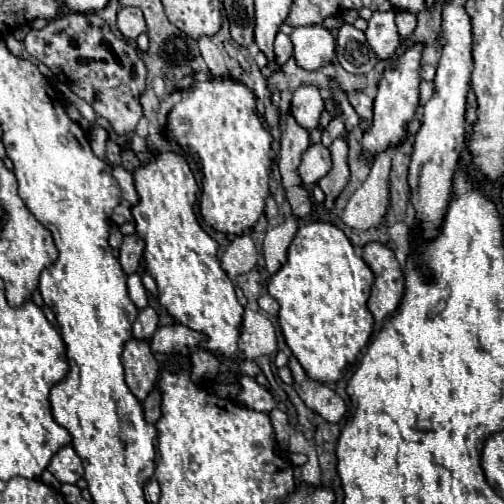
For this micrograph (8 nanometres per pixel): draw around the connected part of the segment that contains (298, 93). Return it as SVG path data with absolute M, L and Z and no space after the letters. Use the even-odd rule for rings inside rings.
M298 87L292 95L290 113L300 127L306 131L314 129L320 121L320 113L324 109L324 101L316 87Z

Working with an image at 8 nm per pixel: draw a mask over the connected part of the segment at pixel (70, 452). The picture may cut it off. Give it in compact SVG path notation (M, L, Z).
M68 445L68 447L62 447L50 461L48 465L48 471L60 481L60 483L76 483L82 475L84 475L84 469L82 469L82 461L80 457L74 453L74 449Z

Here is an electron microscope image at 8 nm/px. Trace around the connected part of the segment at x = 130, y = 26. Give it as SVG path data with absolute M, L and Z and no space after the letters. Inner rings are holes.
M120 7L116 25L126 39L136 39L140 33L146 31L146 21L138 7Z

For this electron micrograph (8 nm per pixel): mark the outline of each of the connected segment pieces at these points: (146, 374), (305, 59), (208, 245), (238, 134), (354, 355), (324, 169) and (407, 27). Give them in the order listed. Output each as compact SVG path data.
M130 339L122 353L122 365L126 369L126 385L138 401L144 401L156 387L160 365L156 363L148 341Z
M322 25L316 27L296 27L292 37L294 59L304 71L316 71L330 65L336 57L334 37Z
M152 147L148 151L150 151L150 159L142 161L142 165L138 165L132 173L134 187L136 187L136 193L138 193L138 203L134 203L130 209L132 209L134 221L136 221L136 235L146 243L146 249L144 249L146 269L156 281L156 287L158 287L158 293L160 293L158 301L168 309L168 313L178 323L208 335L208 341L202 343L204 349L208 349L212 353L220 351L226 357L232 357L232 359L240 361L236 341L238 341L238 327L242 323L244 309L236 299L236 291L234 291L232 281L228 279L228 275L220 267L218 243L204 233L204 229L200 227L198 217L194 213L198 185L196 185L196 179L192 175L192 171L190 171L188 159L180 153L154 151Z
M206 79L194 81L190 89L182 89L182 101L168 113L166 127L172 139L182 145L186 153L196 153L202 165L202 197L200 215L206 225L226 235L244 235L264 215L264 201L270 195L270 143L272 137L264 123L256 117L256 99L242 83L234 79Z
M310 221L298 227L288 261L268 281L268 293L280 303L280 329L310 379L340 381L368 345L374 331L374 317L368 311L372 283L372 269L354 253L352 243L336 225Z
M318 143L318 145L310 145L306 149L306 153L302 155L302 163L300 163L300 177L302 183L306 187L316 185L328 171L332 169L332 157L330 157L330 147Z
M398 11L396 13L396 27L402 39L410 37L416 29L416 15L414 13L406 13L406 11Z

